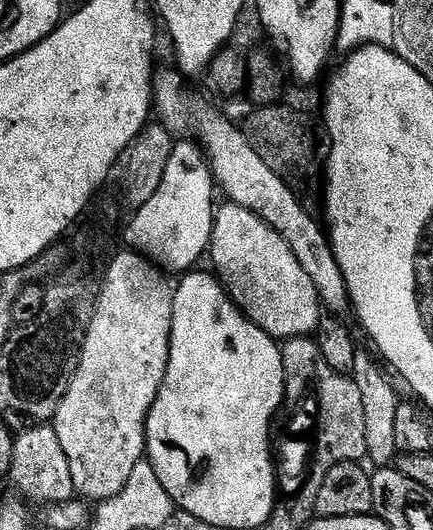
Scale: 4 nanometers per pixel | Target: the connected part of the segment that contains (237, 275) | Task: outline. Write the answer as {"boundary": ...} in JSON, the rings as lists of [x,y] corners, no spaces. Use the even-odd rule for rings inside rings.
{"boundary":[[[233,203],[223,206],[223,209],[221,206],[214,215],[214,234],[210,240],[208,257],[209,260],[214,260],[213,272],[230,298],[246,318],[264,330],[269,337],[288,342],[294,337],[311,336],[322,320],[324,310],[318,300],[314,281],[308,279],[308,271],[300,263],[300,259],[292,255],[292,247],[288,247],[288,243],[284,243],[284,239],[280,239],[280,235],[276,235],[276,231],[272,231],[268,223],[264,223],[264,219],[252,215],[252,211]]]}

